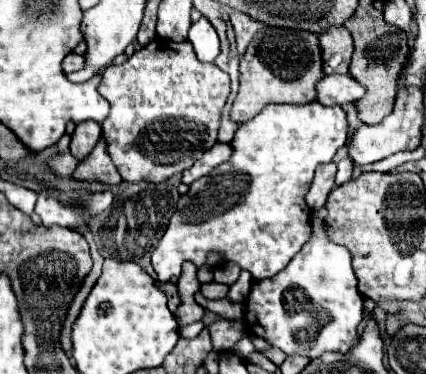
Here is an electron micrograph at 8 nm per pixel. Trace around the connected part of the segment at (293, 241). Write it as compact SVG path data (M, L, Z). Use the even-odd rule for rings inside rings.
M316 102L270 104L254 120L240 124L230 142L234 150L230 160L192 182L190 190L176 203L176 212L152 252L152 268L158 274L158 282L176 282L184 262L204 266L212 252L226 262L236 262L256 280L272 278L286 268L310 238L310 208L304 196L312 184L314 170L318 164L330 162L346 140L344 110ZM196 196L202 196L198 202L206 202L206 206L193 208ZM202 210L210 210L212 216L202 220Z

